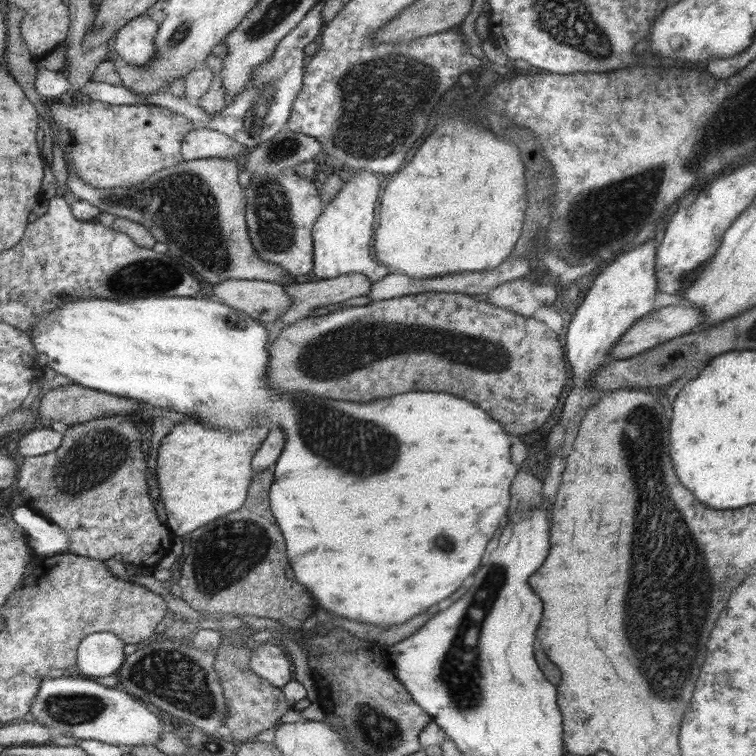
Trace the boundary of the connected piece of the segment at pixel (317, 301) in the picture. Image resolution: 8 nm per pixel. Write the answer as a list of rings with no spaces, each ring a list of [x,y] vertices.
[[[350,273],[331,279],[320,279],[305,283],[285,284],[284,291],[292,297],[290,308],[280,314],[282,322],[294,324],[308,316],[313,316],[312,310],[323,304],[338,304],[348,298],[367,296],[372,288],[372,282],[362,273]]]

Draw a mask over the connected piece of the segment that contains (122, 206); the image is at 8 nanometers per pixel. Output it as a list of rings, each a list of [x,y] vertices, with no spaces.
[[[208,158],[202,159],[200,161],[184,161],[181,164],[176,166],[172,166],[171,168],[162,169],[161,172],[154,173],[152,177],[146,178],[144,182],[141,182],[140,185],[130,186],[128,188],[110,188],[110,189],[99,189],[94,188],[94,186],[90,186],[88,182],[84,182],[84,180],[80,180],[78,176],[69,168],[69,163],[66,159],[66,165],[68,165],[68,178],[66,184],[68,186],[68,196],[70,198],[78,198],[85,200],[92,204],[92,206],[97,206],[100,209],[100,212],[108,212],[108,214],[112,214],[112,216],[117,216],[117,218],[123,218],[131,220],[132,222],[136,222],[144,226],[156,239],[156,242],[162,242],[162,244],[166,244],[168,246],[168,252],[170,254],[174,254],[174,256],[180,256],[182,260],[186,260],[188,264],[194,269],[196,274],[200,274],[204,280],[208,280],[210,284],[220,284],[226,280],[243,280],[243,281],[266,281],[266,282],[274,282],[280,284],[280,282],[288,282],[292,276],[290,273],[286,271],[286,269],[282,268],[280,265],[276,265],[273,262],[268,262],[266,259],[260,258],[256,252],[254,252],[254,248],[252,248],[252,244],[250,244],[250,238],[248,238],[248,228],[246,218],[244,218],[244,214],[246,214],[247,206],[246,206],[246,196],[244,196],[244,190],[242,190],[242,186],[238,184],[238,166],[236,166],[236,160],[222,160],[222,158]]]

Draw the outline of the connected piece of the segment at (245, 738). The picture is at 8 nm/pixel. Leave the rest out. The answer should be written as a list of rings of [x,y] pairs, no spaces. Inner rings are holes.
[[[231,645],[220,646],[214,653],[217,662],[216,669],[221,677],[221,685],[225,689],[225,698],[228,702],[227,720],[225,726],[232,733],[234,740],[242,744],[255,740],[262,731],[280,726],[280,719],[292,707],[280,687],[266,682],[261,675],[254,674],[250,667],[250,657],[253,656],[252,648],[241,646],[236,648]]]

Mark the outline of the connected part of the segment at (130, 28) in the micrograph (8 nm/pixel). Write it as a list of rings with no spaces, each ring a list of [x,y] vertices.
[[[146,13],[125,25],[112,40],[111,47],[120,55],[121,61],[132,66],[146,66],[156,54],[154,36],[160,24]]]

